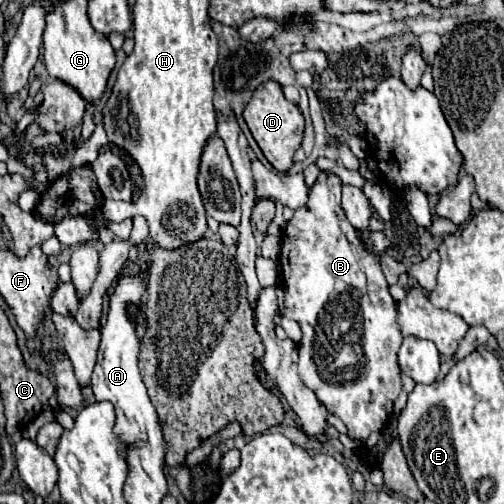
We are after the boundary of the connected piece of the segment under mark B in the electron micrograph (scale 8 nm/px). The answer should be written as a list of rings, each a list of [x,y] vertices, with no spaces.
[[[321,172],[317,182],[313,184],[313,188],[309,190],[309,202],[305,206],[297,208],[293,218],[285,224],[279,262],[281,262],[281,274],[283,274],[281,286],[283,286],[283,294],[285,294],[285,316],[297,320],[301,330],[303,330],[303,340],[299,344],[299,376],[301,376],[303,384],[317,394],[317,398],[329,408],[331,414],[339,416],[345,422],[351,438],[363,440],[371,432],[381,432],[385,422],[389,420],[389,416],[393,412],[393,402],[397,400],[397,396],[401,394],[401,388],[403,388],[401,372],[397,368],[397,348],[401,346],[403,336],[401,336],[401,330],[399,330],[399,324],[397,324],[397,306],[395,306],[395,300],[391,298],[391,294],[387,290],[387,280],[385,280],[385,274],[383,274],[383,270],[381,270],[381,266],[377,262],[377,256],[369,254],[365,250],[361,238],[357,236],[357,230],[345,218],[345,212],[341,208],[341,178],[337,174]]]

